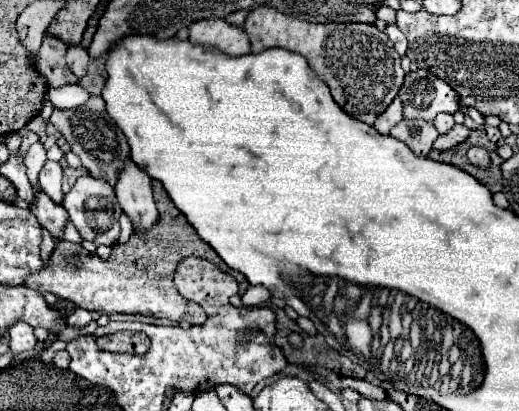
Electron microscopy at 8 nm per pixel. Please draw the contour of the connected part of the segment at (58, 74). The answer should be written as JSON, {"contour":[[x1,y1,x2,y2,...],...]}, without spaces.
{"contour":[[46,34,44,42,42,42,42,48,38,52,36,68,48,80,48,84,52,88,66,86,66,84,78,84,78,78,66,66,64,54,66,54,64,42]]}

